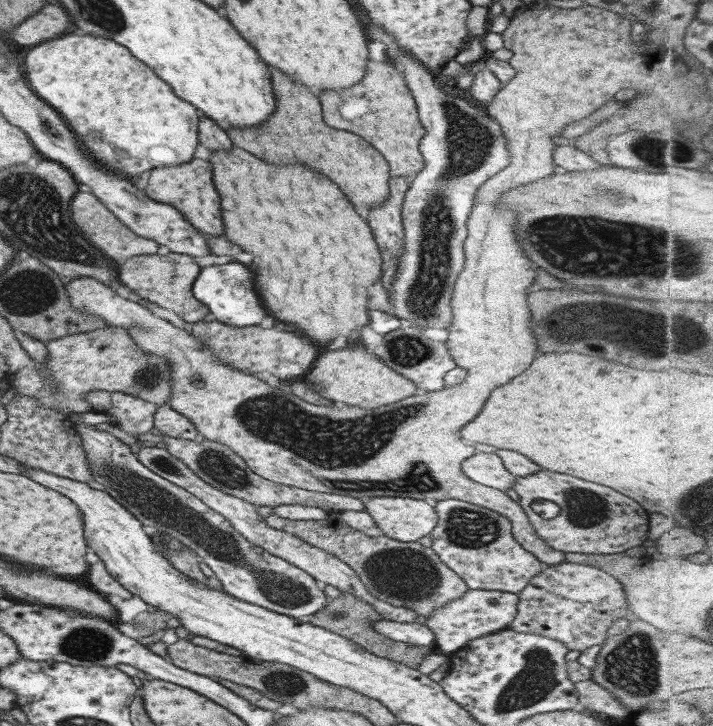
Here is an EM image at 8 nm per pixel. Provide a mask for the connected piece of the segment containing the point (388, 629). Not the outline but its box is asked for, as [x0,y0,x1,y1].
[372,619,435,647]

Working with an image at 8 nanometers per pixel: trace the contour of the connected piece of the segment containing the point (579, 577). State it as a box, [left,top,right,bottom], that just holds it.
[508,563,630,651]

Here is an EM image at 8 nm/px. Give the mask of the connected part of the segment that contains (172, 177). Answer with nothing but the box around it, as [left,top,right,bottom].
[146,158,222,236]

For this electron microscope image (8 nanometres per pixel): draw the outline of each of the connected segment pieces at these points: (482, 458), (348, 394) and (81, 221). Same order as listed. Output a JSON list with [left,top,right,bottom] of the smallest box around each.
[[461,452,516,491],[306,346,419,409],[72,191,158,262]]

